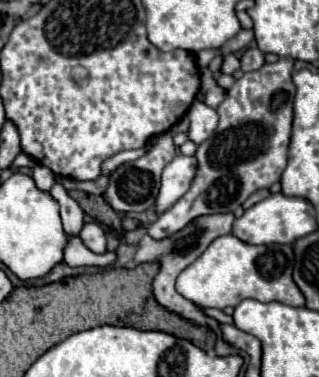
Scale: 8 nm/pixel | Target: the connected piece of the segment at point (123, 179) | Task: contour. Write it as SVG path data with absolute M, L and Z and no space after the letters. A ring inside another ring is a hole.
M169 132L167 134L161 134L157 138L157 144L145 156L141 156L135 162L123 164L123 166L119 166L115 170L115 174L111 176L109 188L103 194L103 198L109 202L109 206L115 212L129 212L129 214L135 212L137 214L137 212L153 210L155 208L159 186L161 186L161 172L175 158L175 154L177 154L177 150L175 150L175 144L173 144L173 134L169 134Z

